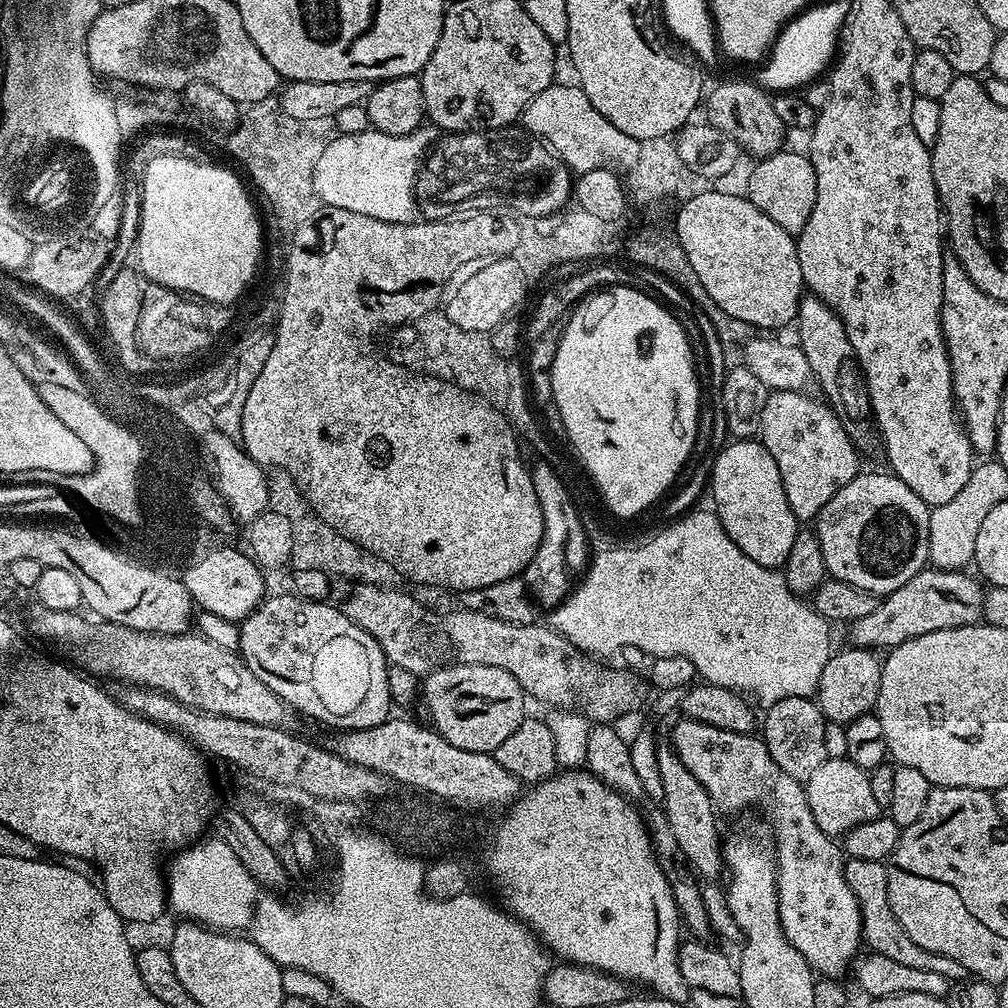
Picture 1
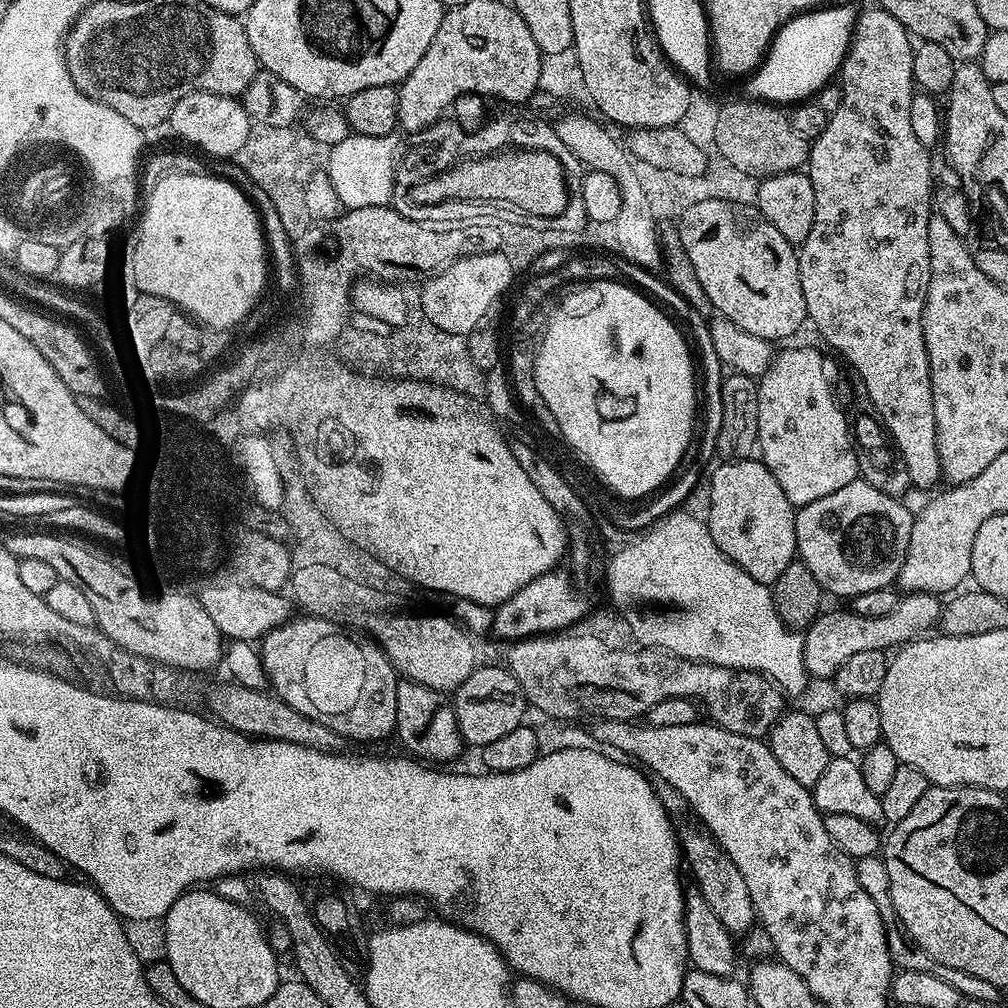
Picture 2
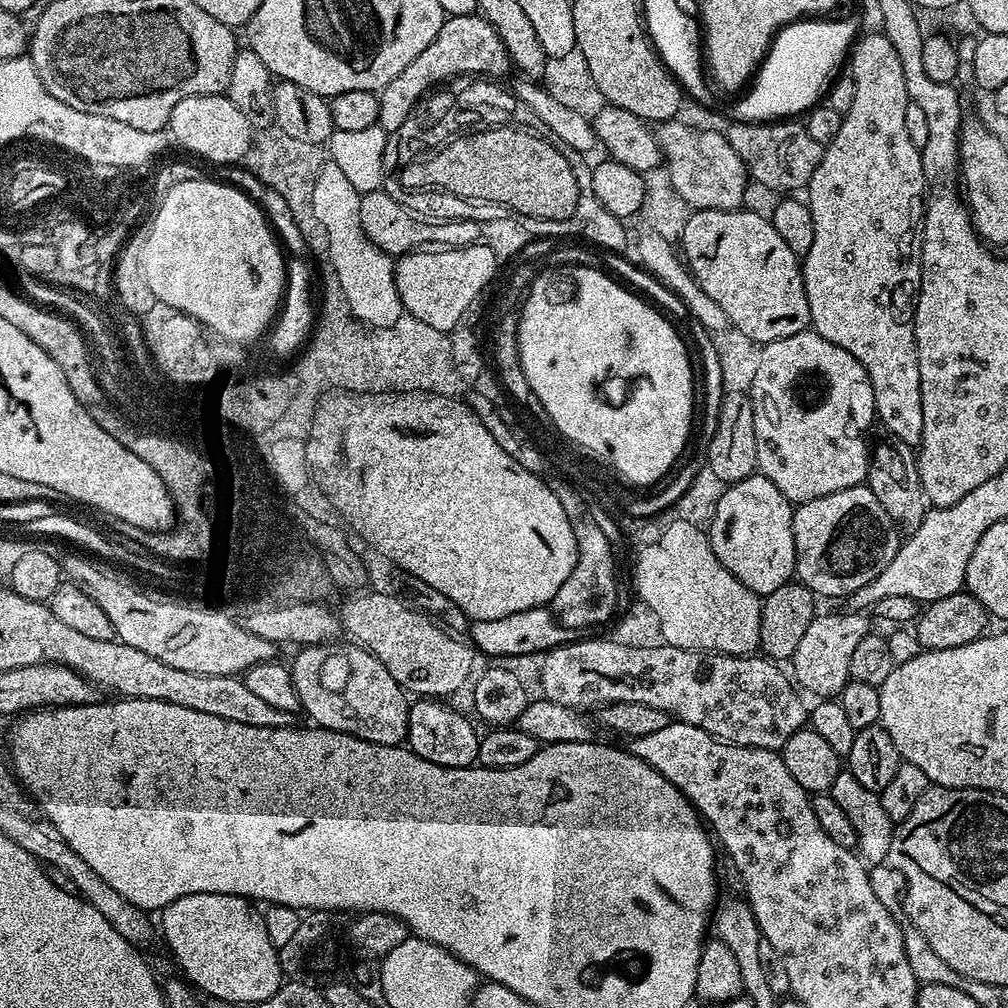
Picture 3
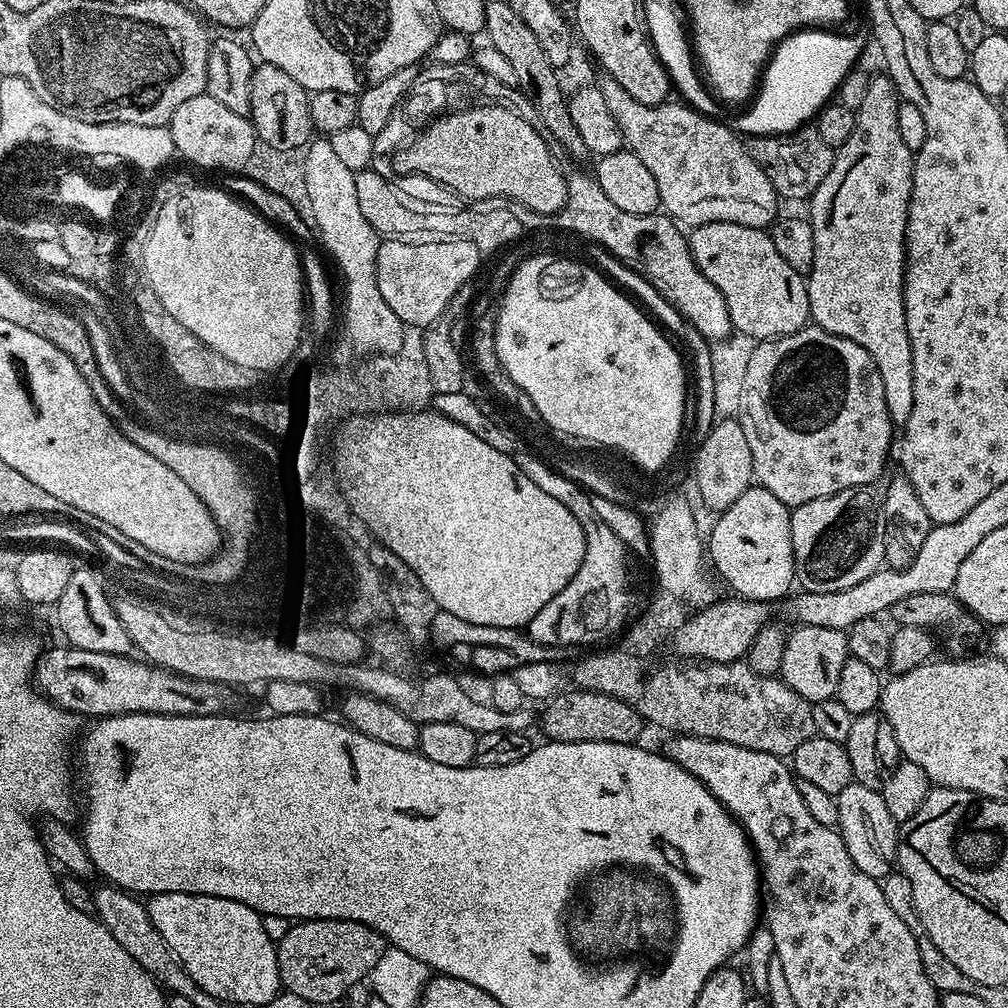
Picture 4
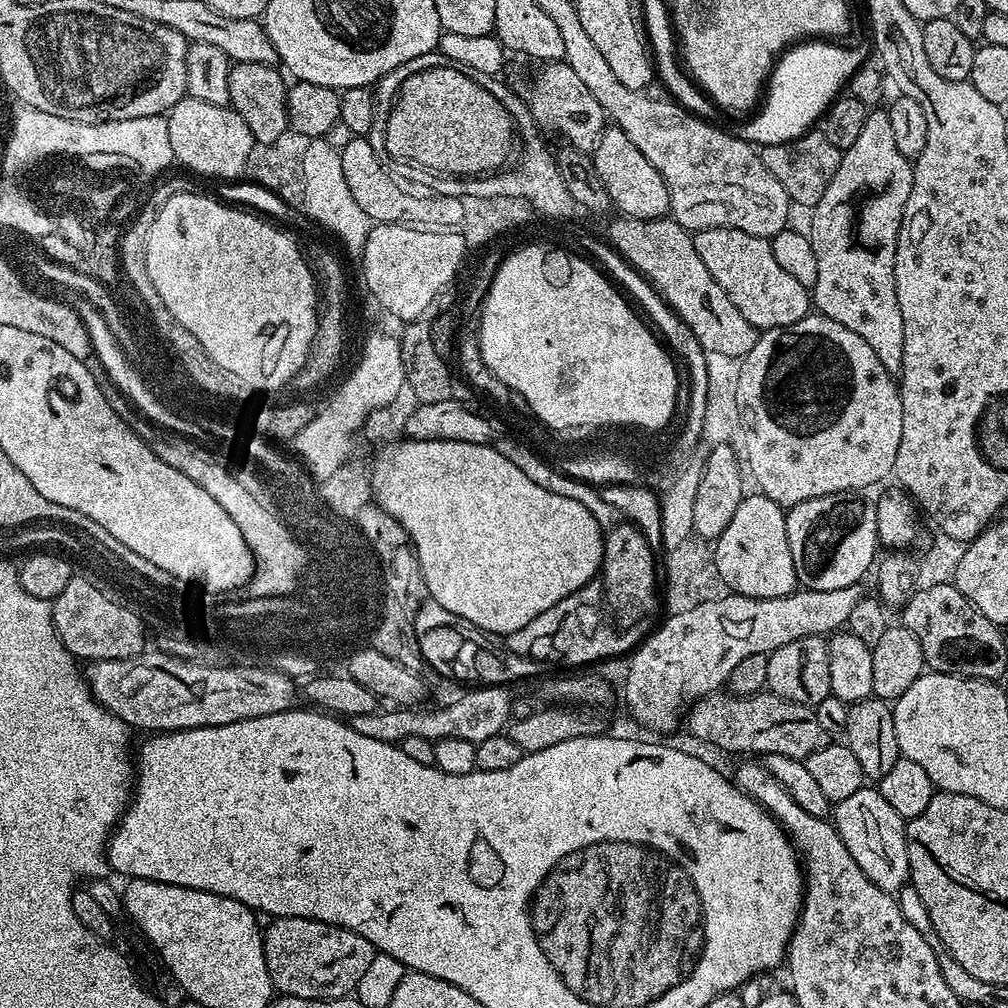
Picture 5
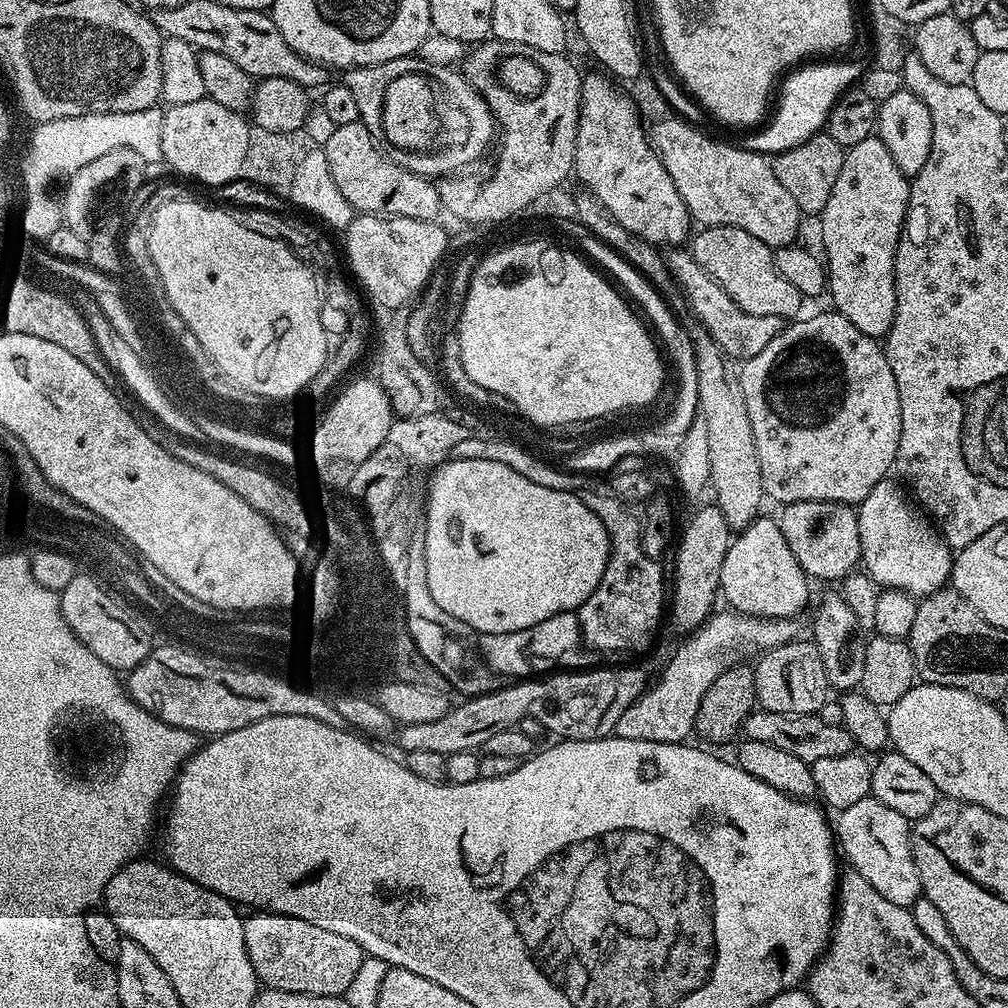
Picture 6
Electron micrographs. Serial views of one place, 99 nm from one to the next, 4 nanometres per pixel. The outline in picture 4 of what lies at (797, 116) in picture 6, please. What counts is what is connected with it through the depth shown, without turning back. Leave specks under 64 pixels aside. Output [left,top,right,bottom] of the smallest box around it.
[732,29,868,137]

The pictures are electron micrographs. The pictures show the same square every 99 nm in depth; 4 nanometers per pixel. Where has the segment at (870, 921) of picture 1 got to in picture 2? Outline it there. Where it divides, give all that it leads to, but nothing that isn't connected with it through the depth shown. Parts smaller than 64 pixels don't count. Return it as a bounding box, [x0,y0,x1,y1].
[855,855,1002,1002]

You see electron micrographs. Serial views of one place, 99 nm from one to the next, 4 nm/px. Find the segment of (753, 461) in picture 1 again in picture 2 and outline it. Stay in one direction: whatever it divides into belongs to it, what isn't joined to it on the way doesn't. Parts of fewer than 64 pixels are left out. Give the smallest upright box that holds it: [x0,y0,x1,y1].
[706,458,797,585]

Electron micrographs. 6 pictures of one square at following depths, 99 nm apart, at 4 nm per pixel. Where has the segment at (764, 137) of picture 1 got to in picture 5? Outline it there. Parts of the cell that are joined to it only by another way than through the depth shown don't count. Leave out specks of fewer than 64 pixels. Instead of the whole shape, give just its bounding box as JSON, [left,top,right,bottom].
[759,130,842,208]

